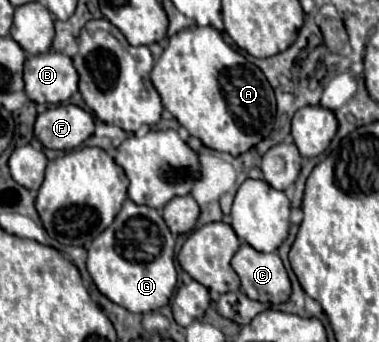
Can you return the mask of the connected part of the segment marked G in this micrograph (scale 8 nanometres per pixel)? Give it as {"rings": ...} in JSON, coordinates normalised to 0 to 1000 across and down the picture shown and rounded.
{"rings":[[[335,582],[303,646],[240,711],[230,787],[282,874],[346,915],[393,915],[441,892],[462,851],[467,792],[456,757],[462,699],[430,635],[388,599],[356,599]]]}

